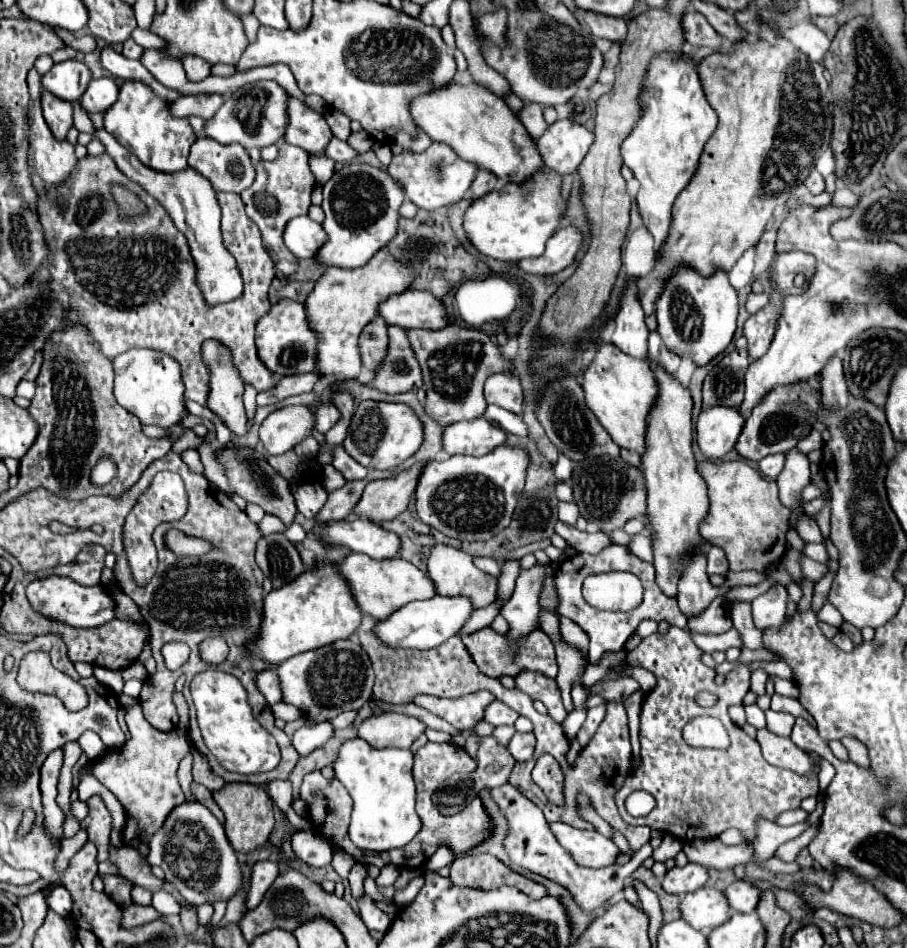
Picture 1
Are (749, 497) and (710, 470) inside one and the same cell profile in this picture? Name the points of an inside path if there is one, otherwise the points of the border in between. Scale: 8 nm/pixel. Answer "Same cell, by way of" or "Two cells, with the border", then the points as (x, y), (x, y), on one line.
Same cell, by way of (735, 497), (712, 480)

